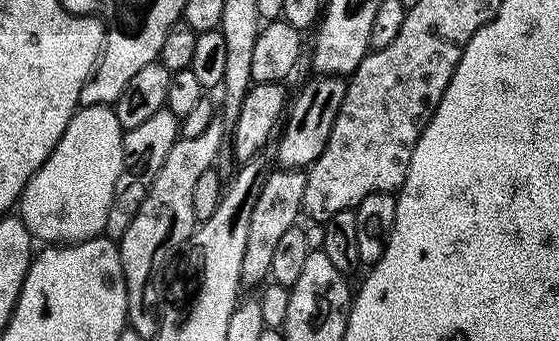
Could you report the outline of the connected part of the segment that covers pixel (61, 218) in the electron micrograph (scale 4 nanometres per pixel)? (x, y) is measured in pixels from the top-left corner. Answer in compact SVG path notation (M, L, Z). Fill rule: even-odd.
M109 105L86 106L77 109L50 156L27 181L16 205L23 226L33 239L44 240L46 244L75 244L97 238L103 233L114 202L114 190L126 163L123 130L118 124L115 109Z

